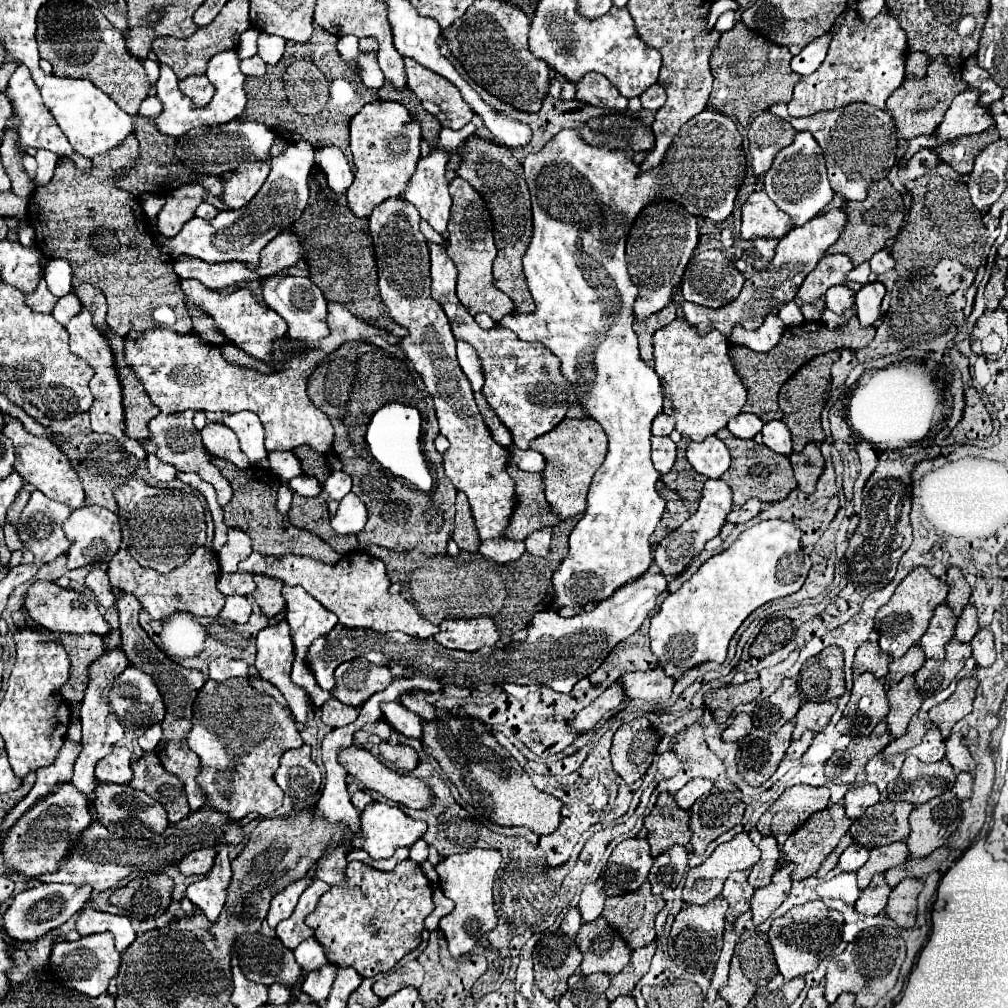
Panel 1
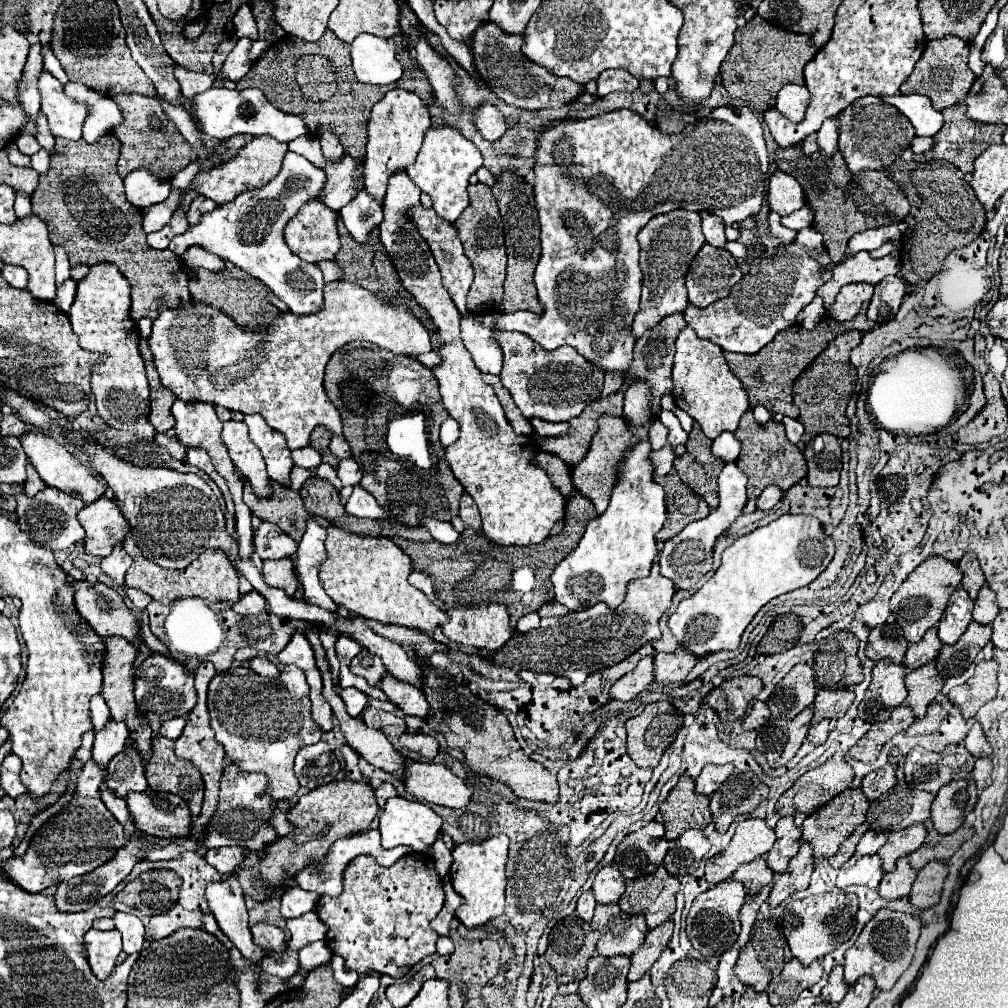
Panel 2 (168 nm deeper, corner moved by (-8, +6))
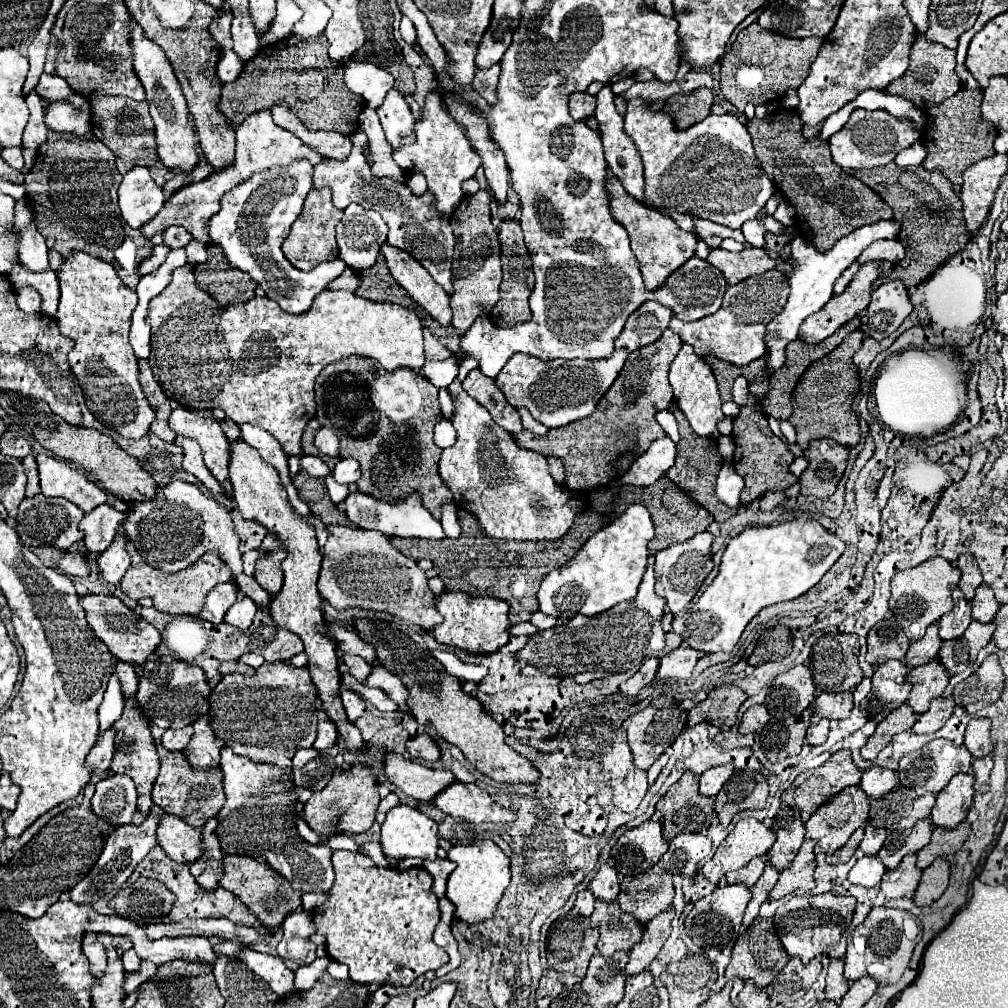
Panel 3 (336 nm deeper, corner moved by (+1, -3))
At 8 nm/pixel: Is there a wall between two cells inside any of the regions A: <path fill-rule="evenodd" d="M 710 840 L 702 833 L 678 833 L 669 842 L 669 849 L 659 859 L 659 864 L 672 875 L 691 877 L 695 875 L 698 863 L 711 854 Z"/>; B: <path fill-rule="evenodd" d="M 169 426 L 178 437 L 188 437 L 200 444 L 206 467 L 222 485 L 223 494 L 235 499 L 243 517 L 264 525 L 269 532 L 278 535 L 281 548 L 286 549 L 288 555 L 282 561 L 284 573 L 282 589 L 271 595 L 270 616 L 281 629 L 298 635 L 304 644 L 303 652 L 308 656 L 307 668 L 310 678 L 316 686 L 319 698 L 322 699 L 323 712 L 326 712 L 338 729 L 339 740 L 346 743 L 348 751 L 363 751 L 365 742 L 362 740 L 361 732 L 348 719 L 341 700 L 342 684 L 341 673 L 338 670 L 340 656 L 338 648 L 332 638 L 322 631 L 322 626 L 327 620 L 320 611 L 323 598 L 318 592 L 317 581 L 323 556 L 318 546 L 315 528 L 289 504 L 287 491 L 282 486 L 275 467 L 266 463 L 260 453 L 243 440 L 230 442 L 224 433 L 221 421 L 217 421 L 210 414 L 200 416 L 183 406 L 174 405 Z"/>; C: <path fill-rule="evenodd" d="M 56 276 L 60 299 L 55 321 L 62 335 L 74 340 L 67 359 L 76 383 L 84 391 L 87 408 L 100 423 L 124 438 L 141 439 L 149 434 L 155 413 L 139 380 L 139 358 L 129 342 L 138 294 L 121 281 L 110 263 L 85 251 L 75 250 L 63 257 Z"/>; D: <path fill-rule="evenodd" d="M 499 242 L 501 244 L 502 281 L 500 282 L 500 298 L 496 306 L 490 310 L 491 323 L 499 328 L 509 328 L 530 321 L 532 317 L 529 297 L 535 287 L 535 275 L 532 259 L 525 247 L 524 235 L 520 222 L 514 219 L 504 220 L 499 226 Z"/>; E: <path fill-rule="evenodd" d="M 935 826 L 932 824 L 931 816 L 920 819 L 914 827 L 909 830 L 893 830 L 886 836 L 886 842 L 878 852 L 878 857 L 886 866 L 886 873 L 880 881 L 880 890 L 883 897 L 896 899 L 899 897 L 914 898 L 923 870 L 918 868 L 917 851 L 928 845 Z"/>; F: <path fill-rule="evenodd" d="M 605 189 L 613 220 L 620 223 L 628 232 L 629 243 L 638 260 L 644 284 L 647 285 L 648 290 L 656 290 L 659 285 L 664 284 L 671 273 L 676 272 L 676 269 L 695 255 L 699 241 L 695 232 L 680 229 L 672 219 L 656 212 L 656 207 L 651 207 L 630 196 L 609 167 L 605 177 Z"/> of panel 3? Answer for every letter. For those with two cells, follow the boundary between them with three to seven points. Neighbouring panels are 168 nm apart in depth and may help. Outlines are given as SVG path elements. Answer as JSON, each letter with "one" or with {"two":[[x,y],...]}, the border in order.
{"A":"one","B":{"two":[[231,442],[228,454],[228,480],[231,483],[232,496]]},"C":"one","D":"one","E":{"two":[[916,853],[906,854],[893,868],[886,870]]},"F":"one"}

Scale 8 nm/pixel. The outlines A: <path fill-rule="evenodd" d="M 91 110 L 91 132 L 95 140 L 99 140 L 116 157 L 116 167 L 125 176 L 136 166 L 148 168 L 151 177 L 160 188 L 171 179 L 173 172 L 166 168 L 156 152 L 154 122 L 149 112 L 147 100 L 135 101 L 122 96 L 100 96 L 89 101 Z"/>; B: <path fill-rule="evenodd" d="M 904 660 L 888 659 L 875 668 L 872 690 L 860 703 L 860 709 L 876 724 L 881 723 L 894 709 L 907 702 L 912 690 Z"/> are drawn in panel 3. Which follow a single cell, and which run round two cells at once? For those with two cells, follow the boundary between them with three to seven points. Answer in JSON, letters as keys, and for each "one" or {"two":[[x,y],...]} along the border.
{"A":"one","B":"one"}

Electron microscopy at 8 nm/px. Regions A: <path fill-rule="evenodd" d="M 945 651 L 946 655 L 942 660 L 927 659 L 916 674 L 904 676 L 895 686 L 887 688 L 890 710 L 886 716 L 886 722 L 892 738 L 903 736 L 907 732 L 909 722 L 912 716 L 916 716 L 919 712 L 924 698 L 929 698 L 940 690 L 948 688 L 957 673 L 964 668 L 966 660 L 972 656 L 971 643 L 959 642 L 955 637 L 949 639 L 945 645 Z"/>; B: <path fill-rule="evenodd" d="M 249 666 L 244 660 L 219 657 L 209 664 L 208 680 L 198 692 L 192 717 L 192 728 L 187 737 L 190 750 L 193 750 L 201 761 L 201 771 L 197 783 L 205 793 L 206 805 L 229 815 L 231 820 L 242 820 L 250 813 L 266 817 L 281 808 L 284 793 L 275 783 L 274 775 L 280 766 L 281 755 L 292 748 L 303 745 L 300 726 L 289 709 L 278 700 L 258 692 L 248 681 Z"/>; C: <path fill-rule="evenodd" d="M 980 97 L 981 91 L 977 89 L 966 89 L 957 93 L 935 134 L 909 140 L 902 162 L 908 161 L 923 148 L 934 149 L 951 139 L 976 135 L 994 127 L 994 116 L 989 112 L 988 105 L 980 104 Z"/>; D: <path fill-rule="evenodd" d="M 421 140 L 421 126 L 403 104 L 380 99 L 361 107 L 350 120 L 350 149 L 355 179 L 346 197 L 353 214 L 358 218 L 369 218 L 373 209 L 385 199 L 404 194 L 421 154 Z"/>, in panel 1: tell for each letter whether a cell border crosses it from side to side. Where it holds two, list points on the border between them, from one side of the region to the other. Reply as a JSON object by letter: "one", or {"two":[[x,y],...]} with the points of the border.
{"A":{"two":[[914,674],[916,688],[924,697]]},"B":{"two":[[247,678],[236,676],[220,680],[208,679]]},"C":"one","D":"one"}

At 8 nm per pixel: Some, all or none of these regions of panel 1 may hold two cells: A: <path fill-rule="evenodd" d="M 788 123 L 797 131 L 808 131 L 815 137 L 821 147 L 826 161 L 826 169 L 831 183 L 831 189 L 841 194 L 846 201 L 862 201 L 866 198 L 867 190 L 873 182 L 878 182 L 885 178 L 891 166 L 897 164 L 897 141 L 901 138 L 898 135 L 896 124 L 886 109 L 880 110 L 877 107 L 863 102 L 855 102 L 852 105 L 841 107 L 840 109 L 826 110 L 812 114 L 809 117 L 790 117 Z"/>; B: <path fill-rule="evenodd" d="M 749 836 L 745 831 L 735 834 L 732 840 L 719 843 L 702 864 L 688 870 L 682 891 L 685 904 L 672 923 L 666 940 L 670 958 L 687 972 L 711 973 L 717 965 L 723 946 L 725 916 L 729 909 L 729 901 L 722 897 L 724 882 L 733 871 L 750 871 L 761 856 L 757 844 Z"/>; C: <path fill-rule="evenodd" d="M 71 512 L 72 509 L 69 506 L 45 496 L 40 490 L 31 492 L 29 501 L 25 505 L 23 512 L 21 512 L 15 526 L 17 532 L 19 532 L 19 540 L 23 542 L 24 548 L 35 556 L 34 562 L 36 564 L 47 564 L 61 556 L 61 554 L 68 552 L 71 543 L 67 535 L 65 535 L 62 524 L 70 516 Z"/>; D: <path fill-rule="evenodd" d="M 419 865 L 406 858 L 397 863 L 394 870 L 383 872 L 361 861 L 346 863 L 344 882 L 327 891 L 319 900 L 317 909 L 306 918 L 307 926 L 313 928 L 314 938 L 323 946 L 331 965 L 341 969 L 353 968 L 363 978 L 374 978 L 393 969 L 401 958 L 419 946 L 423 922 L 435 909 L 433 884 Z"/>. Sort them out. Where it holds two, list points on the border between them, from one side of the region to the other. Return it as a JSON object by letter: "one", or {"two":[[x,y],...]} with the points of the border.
{"A":"one","B":{"two":[[721,895],[719,894],[700,905],[685,903]]},"C":"one","D":"one"}

